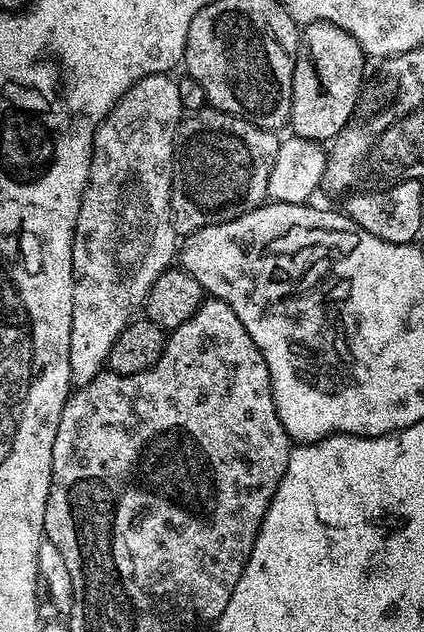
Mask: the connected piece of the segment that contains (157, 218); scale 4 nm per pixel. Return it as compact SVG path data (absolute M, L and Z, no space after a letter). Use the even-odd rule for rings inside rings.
M152 74L143 76L143 80L136 82L126 94L111 108L108 116L101 121L93 137L93 155L89 165L89 179L79 204L79 216L75 220L73 229L73 247L71 248L71 264L73 265L73 307L71 308L71 352L70 358L101 358L108 359L115 340L134 321L139 307L149 294L149 289L159 280L162 272L174 265L179 254L179 235L173 227L173 213L171 212L171 192L173 191L173 146L177 143L177 129L183 121L183 111L179 104L178 79L169 74Z

